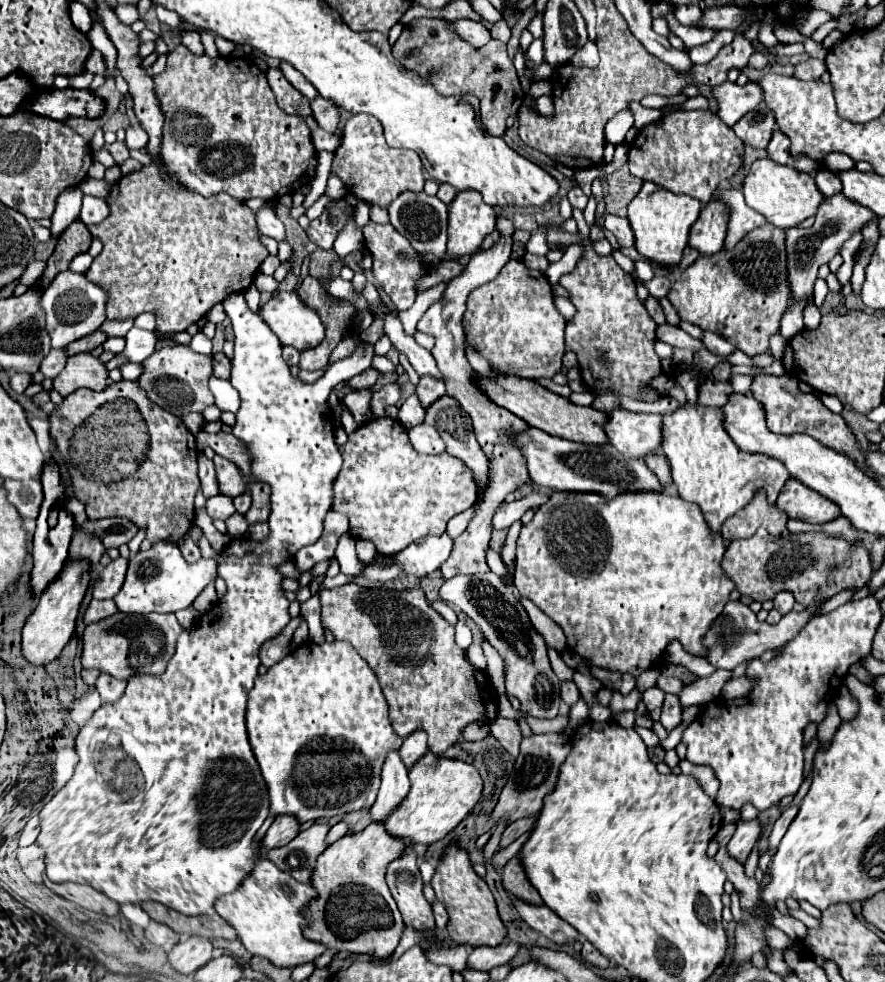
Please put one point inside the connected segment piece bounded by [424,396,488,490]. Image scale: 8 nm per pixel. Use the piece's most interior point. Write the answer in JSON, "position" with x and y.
{"position":[446,415]}

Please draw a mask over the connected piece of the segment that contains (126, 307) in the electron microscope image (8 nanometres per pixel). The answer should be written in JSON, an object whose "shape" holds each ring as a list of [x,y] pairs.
{"shape":[[[154,164],[142,166],[142,170],[126,174],[116,184],[112,184],[112,188],[108,190],[108,196],[106,196],[106,204],[110,208],[110,216],[106,220],[102,220],[100,224],[94,224],[94,226],[88,228],[92,232],[92,236],[98,236],[102,240],[104,248],[92,260],[92,266],[86,270],[84,276],[90,282],[94,282],[96,286],[100,286],[108,294],[108,302],[106,302],[106,318],[108,320],[126,320],[126,318],[134,318],[134,316],[138,316],[142,312],[152,312],[156,316],[156,330],[158,332],[182,332],[190,324],[198,322],[214,304],[224,300],[226,294],[246,290],[254,280],[254,272],[256,272],[258,264],[262,264],[262,260],[268,256],[268,250],[258,240],[260,232],[258,232],[258,228],[254,224],[254,212],[248,210],[246,206],[242,206],[240,200],[236,200],[232,196],[226,196],[226,194],[204,198],[204,196],[198,196],[196,192],[190,192],[186,188],[172,188],[162,180],[162,176],[160,176],[160,172],[158,172],[158,168]]]}

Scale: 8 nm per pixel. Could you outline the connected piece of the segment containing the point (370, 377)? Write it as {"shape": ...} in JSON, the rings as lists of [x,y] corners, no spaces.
{"shape":[[[368,368],[368,370],[364,370],[362,374],[358,374],[358,376],[350,378],[350,380],[346,382],[346,386],[348,386],[350,390],[370,388],[370,386],[374,386],[374,382],[376,382],[376,378],[378,378],[378,376],[380,376],[380,372],[378,372],[376,368]]]}

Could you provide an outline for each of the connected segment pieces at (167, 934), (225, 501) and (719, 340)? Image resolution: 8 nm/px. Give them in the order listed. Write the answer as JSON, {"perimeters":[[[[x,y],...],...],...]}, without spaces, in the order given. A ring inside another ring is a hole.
{"perimeters":[[[[150,920],[150,924],[148,924],[148,928],[144,930],[144,934],[146,934],[146,938],[148,938],[152,944],[156,944],[156,946],[168,946],[168,944],[170,944],[170,948],[172,948],[172,946],[180,940],[178,934],[172,932],[166,924],[160,924],[160,922],[154,922],[154,920]]],[[[218,494],[218,496],[212,496],[212,498],[206,502],[206,512],[208,512],[208,516],[214,518],[214,520],[216,520],[216,518],[226,520],[226,518],[230,518],[230,516],[236,512],[236,508],[234,508],[234,504],[232,504],[232,498]]],[[[704,332],[702,342],[704,342],[704,346],[706,346],[712,354],[722,356],[722,358],[730,356],[730,354],[736,350],[736,346],[734,346],[734,344],[730,344],[726,338],[722,338],[722,336],[714,334],[714,332]]]]}

